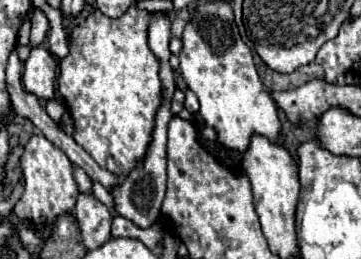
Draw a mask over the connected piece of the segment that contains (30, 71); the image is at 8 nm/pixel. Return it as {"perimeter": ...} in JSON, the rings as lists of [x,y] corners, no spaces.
{"perimeter":[[[43,46],[31,48],[31,54],[23,70],[25,90],[35,94],[37,98],[51,100],[55,94],[55,68],[57,68],[57,62]]]}

